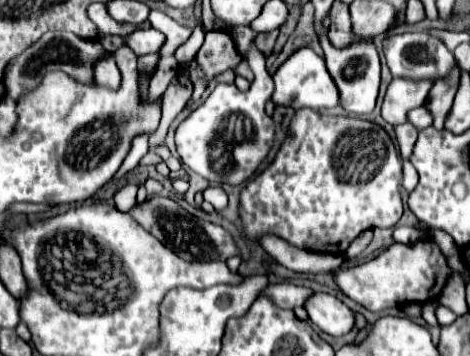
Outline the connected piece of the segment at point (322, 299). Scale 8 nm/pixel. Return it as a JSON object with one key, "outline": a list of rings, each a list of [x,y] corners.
{"outline":[[[314,294],[306,302],[310,322],[322,332],[332,336],[344,336],[354,328],[354,312],[330,294]]]}

